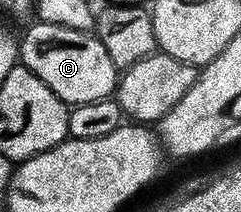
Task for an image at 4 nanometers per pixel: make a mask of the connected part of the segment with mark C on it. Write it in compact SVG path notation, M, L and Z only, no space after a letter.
M35 20L20 37L20 61L52 90L67 107L96 103L96 99L114 97L120 70L114 66L104 43L90 31L76 31L72 27L60 27L60 23L44 23Z

